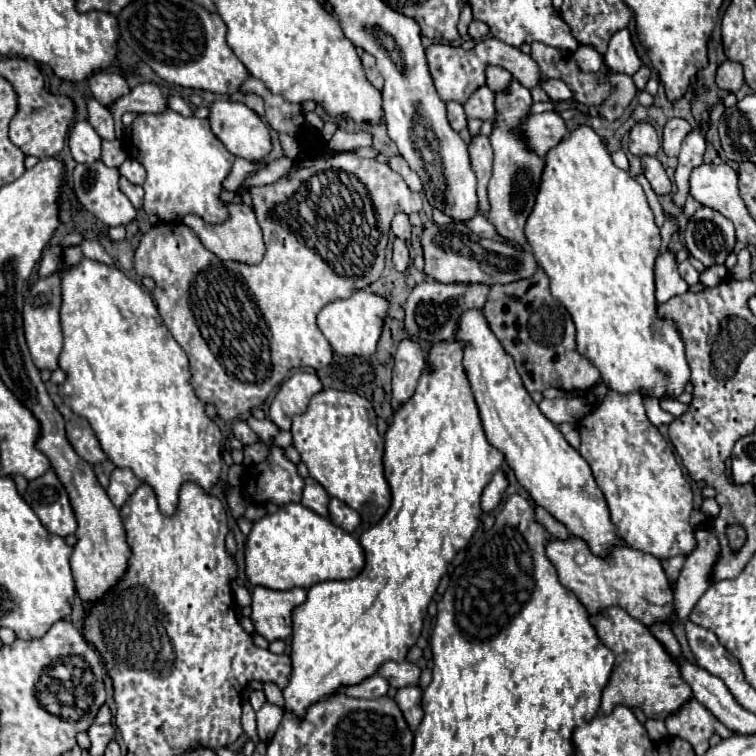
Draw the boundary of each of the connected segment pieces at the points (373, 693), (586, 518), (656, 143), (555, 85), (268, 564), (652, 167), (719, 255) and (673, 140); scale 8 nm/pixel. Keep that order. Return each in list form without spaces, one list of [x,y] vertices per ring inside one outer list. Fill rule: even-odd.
[[[380,674],[364,680],[358,686],[348,686],[348,688],[340,688],[340,694],[348,694],[354,698],[380,698],[388,692],[388,680],[382,678]]]
[[[466,310],[464,314],[460,314],[454,340],[464,342],[464,360],[462,360],[462,364],[464,364],[466,376],[470,380],[478,410],[480,410],[480,418],[482,418],[482,424],[484,424],[486,438],[490,440],[492,446],[496,446],[504,454],[508,466],[516,474],[516,480],[528,490],[532,500],[538,506],[542,506],[544,510],[548,510],[558,522],[562,522],[568,528],[570,534],[574,534],[578,538],[584,538],[594,554],[600,554],[600,550],[604,550],[604,546],[614,546],[618,542],[616,528],[612,526],[608,506],[604,502],[604,494],[596,486],[588,462],[566,442],[566,438],[556,428],[556,424],[552,424],[540,412],[538,404],[530,398],[530,394],[526,392],[526,388],[524,388],[524,384],[520,380],[520,374],[516,372],[512,356],[502,348],[500,340],[490,330],[488,320],[484,318],[482,310]]]
[[[636,122],[630,128],[630,140],[628,148],[634,156],[644,156],[644,154],[656,154],[660,148],[660,140],[656,130],[648,122]]]
[[[548,80],[542,84],[542,88],[550,96],[550,100],[572,100],[574,98],[572,90],[562,80]]]
[[[284,504],[274,514],[266,514],[264,518],[252,524],[252,530],[246,538],[246,552],[244,552],[244,572],[250,584],[266,586],[272,590],[290,590],[290,588],[308,588],[316,582],[326,580],[348,580],[356,578],[364,568],[364,552],[356,538],[348,532],[334,526],[328,518],[308,510],[302,504]]]
[[[652,160],[646,162],[646,174],[648,174],[648,178],[652,180],[652,184],[660,184],[660,196],[662,196],[662,194],[670,194],[672,182],[670,182],[670,178],[666,176],[662,164],[652,162]]]
[[[698,208],[686,224],[684,242],[688,252],[704,266],[722,264],[734,250],[734,224],[712,208]]]
[[[670,118],[664,126],[664,152],[666,156],[678,156],[680,144],[690,134],[690,124],[682,118]]]

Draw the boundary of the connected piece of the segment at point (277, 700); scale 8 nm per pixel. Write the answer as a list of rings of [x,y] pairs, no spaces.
[[[264,682],[264,694],[266,694],[266,700],[270,704],[276,704],[276,706],[284,706],[284,700],[282,700],[282,694],[280,694],[280,688],[274,684],[274,682]]]

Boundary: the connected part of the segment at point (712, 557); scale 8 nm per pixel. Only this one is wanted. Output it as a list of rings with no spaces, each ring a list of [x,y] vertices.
[[[696,530],[696,548],[686,558],[686,564],[680,572],[678,584],[674,588],[674,614],[684,622],[698,602],[698,598],[710,586],[710,572],[718,556],[718,540],[708,530]]]

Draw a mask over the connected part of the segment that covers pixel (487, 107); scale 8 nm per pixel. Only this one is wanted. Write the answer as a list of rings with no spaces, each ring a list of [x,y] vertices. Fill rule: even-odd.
[[[488,86],[478,88],[472,98],[464,104],[464,112],[466,118],[478,118],[478,120],[492,120],[496,116],[496,108],[494,108],[494,94],[490,92]]]

